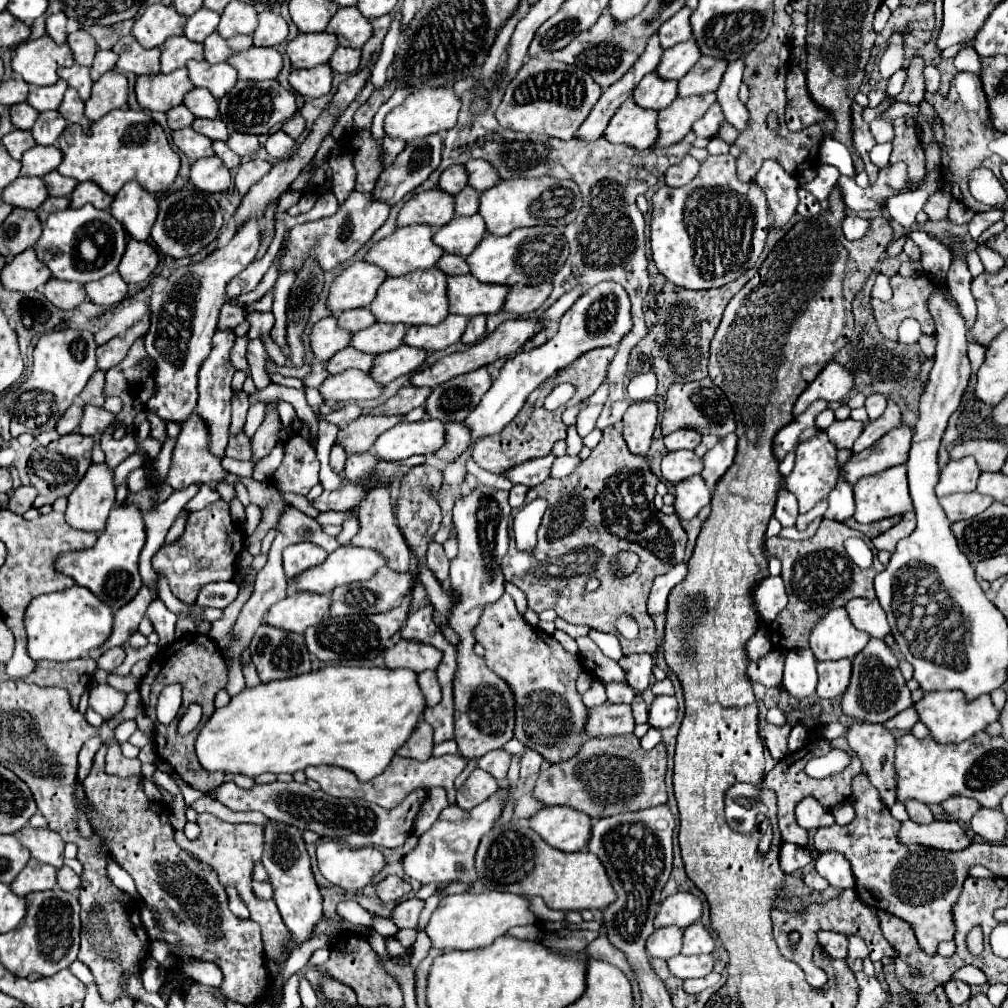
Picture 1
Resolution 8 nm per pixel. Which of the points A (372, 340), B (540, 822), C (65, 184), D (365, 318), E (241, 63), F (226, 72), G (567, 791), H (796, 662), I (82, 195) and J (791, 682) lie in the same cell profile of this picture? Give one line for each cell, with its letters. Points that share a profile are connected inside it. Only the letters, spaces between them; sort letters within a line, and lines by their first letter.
A
B
C
D
E
F
G
H J
I

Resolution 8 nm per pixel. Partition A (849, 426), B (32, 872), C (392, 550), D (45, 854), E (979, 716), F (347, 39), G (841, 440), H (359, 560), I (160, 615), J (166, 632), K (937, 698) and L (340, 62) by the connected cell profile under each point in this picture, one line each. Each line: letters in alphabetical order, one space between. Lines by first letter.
A G
B
C
D
E K
F
H
I J
L

